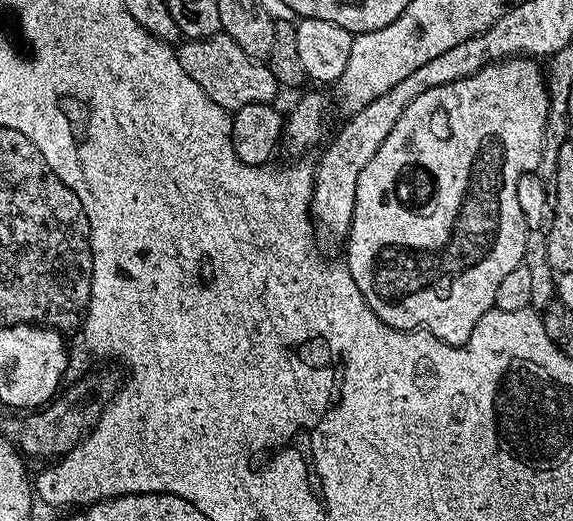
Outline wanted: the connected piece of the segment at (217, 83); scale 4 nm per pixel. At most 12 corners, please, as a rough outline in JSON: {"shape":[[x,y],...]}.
{"shape":[[225,33],[183,40],[180,67],[220,108],[273,102],[269,64]]}

